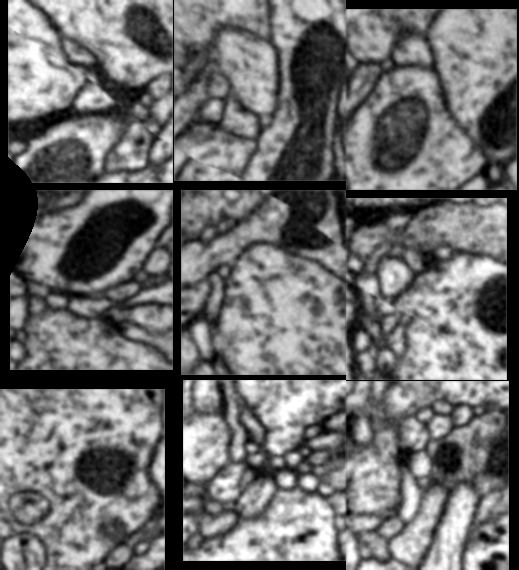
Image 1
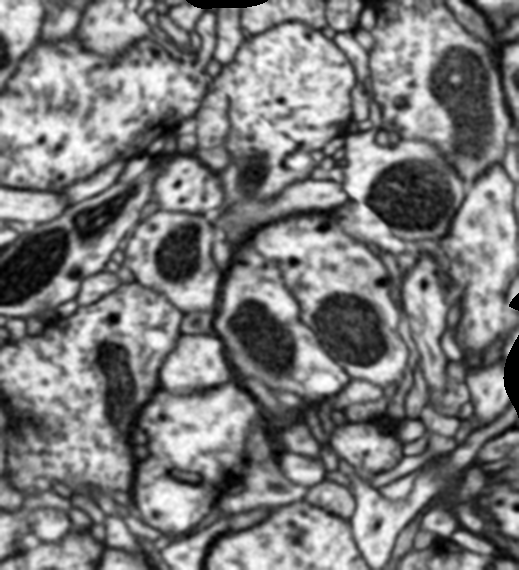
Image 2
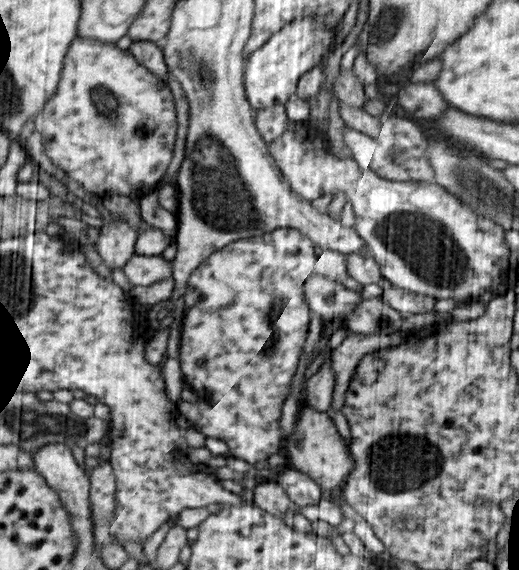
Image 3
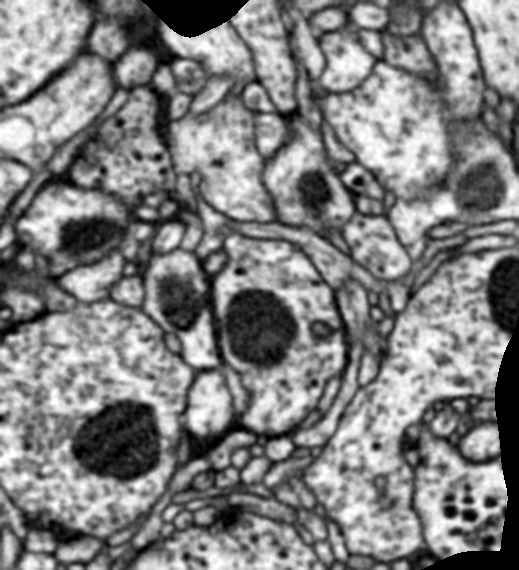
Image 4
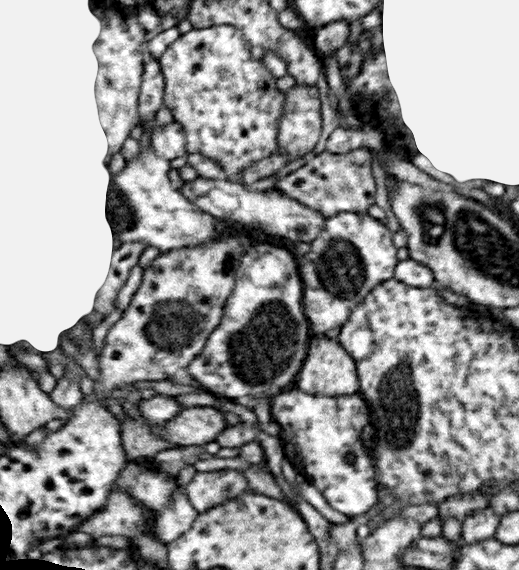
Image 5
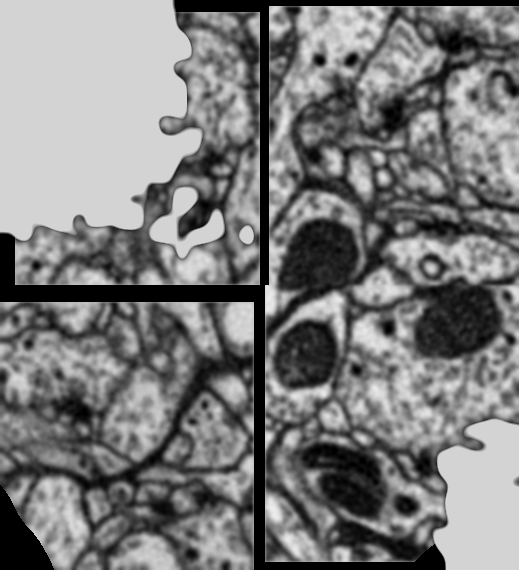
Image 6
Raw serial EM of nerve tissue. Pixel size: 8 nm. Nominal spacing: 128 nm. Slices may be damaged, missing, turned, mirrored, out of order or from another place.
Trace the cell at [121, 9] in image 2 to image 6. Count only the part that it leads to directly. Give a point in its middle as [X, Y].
[145, 565]

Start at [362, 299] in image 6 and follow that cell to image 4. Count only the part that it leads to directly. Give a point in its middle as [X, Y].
[209, 411]

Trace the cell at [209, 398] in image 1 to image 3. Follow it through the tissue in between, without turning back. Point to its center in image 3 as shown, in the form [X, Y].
[320, 390]

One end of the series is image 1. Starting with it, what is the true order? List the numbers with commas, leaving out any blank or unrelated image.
1, 3, 4, 6, 5, 2

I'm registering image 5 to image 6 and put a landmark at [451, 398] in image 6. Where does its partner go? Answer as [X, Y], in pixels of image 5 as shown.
[447, 376]

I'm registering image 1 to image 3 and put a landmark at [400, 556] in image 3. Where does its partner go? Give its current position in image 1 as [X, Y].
[111, 560]

